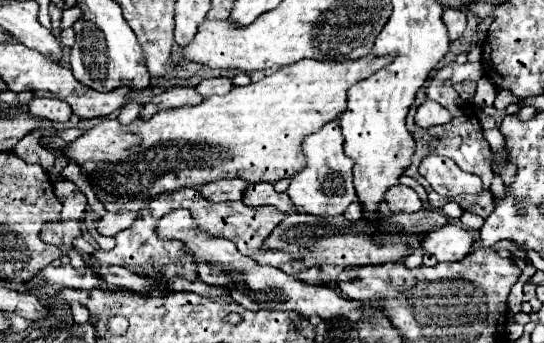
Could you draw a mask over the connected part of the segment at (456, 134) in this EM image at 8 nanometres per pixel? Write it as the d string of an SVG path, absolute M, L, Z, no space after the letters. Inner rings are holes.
M450 62L450 64L446 64L444 68L440 68L440 70L434 74L434 78L430 78L430 80L426 82L424 92L420 92L420 94L424 94L424 98L434 98L436 102L440 102L440 104L452 114L452 122L450 122L450 124L444 124L444 126L420 128L420 126L412 126L412 112L408 114L406 126L408 126L410 134L412 134L412 138L416 140L416 152L414 152L412 162L410 162L410 166L406 168L404 174L416 178L416 180L426 188L426 192L428 192L428 202L430 202L434 208L442 208L448 200L454 200L454 202L460 204L462 210L470 210L470 212L474 212L474 214L478 214L478 216L482 216L482 218L488 218L488 216L492 214L492 210L494 210L494 198L492 198L492 194L490 194L492 152L490 152L490 146L488 146L488 142L486 142L486 138L484 138L484 134L482 134L482 126L478 119L478 114L476 114L476 110L474 110L474 106L468 104L468 102L464 102L464 100L458 96L458 92L448 84L450 80L454 80L454 82L464 82L464 80L480 80L480 78L482 78L482 64L480 64L480 62L476 62L476 64L470 64L470 62L466 62L466 64L452 64L452 62ZM430 154L448 156L448 158L452 158L464 172L472 172L472 174L480 176L482 182L484 182L484 192L478 194L478 196L456 196L456 198L442 198L440 194L436 194L436 192L430 188L430 184L418 174L418 164L422 162L422 158L426 158L426 156L430 156Z

